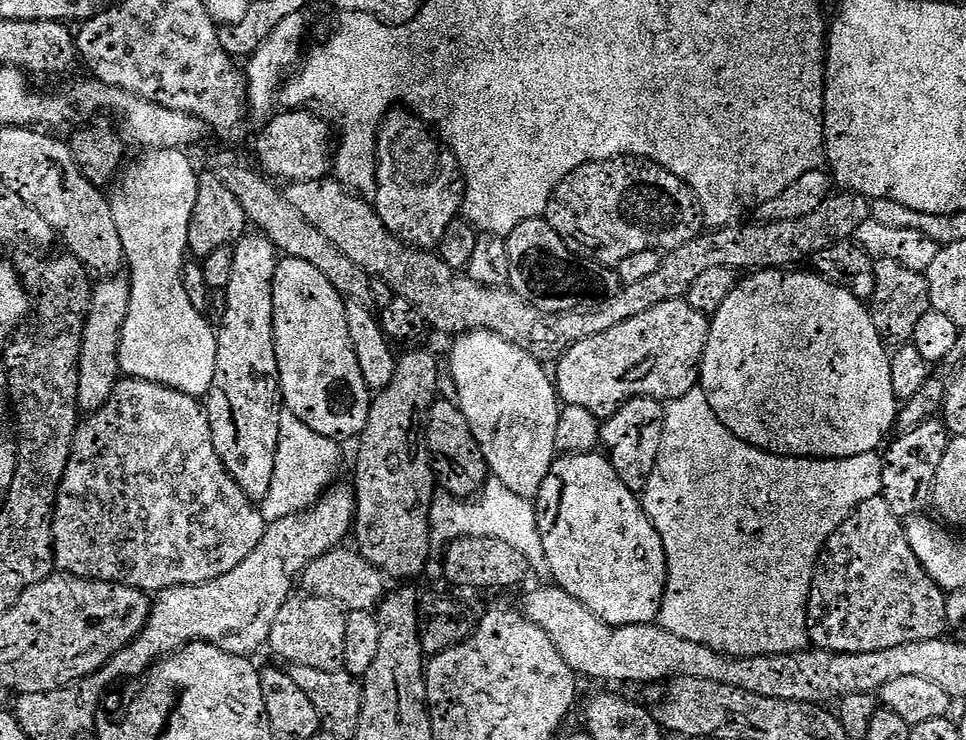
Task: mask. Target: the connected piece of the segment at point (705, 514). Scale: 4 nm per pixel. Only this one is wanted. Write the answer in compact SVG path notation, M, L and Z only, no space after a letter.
M691 388L682 398L671 401L664 409L664 429L662 446L658 450L658 462L654 462L654 474L650 474L648 485L642 493L642 507L649 522L658 530L662 546L666 550L668 563L668 585L664 591L664 601L658 613L659 625L671 634L676 634L689 642L705 644L727 656L750 657L772 656L797 653L809 647L808 639L808 595L812 589L812 575L816 569L816 560L824 549L824 543L850 518L850 514L862 502L881 495L883 455L875 451L867 452L845 460L817 460L815 458L797 458L787 454L771 456L771 451L755 448L737 438L714 414L703 388Z

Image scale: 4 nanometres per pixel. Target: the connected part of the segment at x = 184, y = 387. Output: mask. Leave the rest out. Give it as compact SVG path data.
M132 286L132 298L128 307L128 317L124 323L124 329L120 331L120 371L125 377L134 380L149 380L155 384L167 384L169 388L178 388L181 392L187 392L189 396L197 398L203 397L208 389L212 387L212 379L214 378L214 370L216 369L216 334L217 329L212 328L204 321L201 309L195 308L190 316L176 316L172 314L152 292L148 286Z

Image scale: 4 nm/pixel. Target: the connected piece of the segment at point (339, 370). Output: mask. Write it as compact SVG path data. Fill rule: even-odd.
M301 260L295 261L294 267L300 273L296 280L300 284L313 284L316 289L307 292L304 288L296 288L292 296L284 292L283 283L272 285L273 314L272 330L278 370L280 371L280 395L282 404L291 415L297 416L310 430L322 434L330 440L345 442L359 437L368 425L368 410L370 407L370 393L366 382L362 378L362 370L358 366L358 354L354 354L354 346L350 342L350 330L346 318L346 304L341 293L329 286L327 278L312 264Z

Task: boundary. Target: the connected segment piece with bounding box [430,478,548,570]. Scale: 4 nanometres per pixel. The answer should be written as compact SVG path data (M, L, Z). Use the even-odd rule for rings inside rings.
M495 478L489 479L486 487L483 489L482 497L483 496L484 500L478 501L477 504L468 504L472 502L465 502L463 499L457 498L451 494L437 495L432 501L432 514L430 517L431 539L433 541L444 540L443 542L451 542L470 536L485 536L491 540L501 540L522 554L522 558L527 562L529 569L547 569L546 550L542 550L542 534L536 525L535 507L518 494L506 490L506 486L503 482Z

